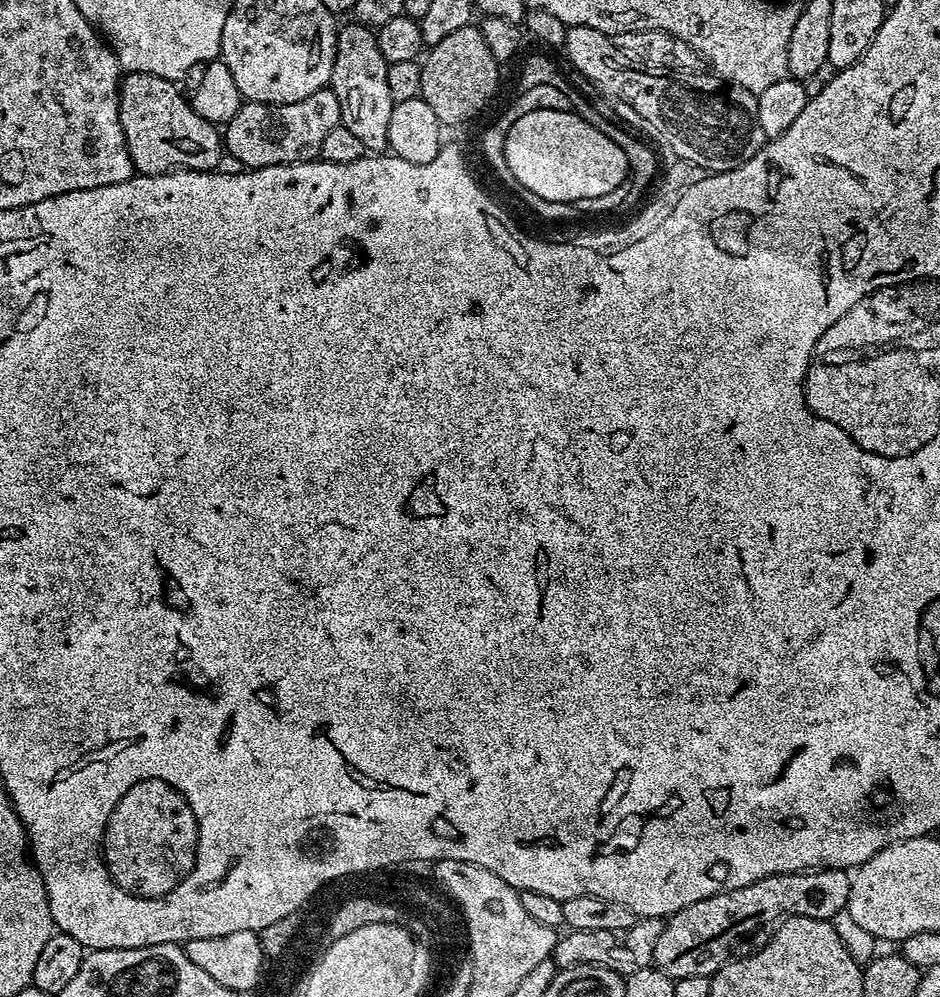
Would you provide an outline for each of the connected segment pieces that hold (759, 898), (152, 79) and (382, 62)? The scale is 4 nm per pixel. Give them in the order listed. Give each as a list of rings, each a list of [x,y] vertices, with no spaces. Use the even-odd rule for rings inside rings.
[[[818,868],[774,874],[758,882],[750,882],[750,886],[719,892],[678,910],[664,920],[662,934],[658,934],[658,946],[654,946],[652,964],[674,981],[699,976],[711,978],[726,963],[728,943],[738,939],[747,928],[768,924],[775,916],[831,920],[847,909],[851,885],[851,875],[845,869]]]
[[[137,72],[127,73],[123,77],[120,85],[120,121],[122,122],[122,130],[124,131],[124,141],[128,146],[128,157],[132,160],[133,169],[142,176],[160,176],[163,172],[174,172],[182,168],[189,168],[195,172],[210,172],[221,167],[220,152],[222,156],[222,132],[217,125],[206,122],[206,118],[202,118],[202,114],[198,114],[192,108],[192,101],[187,95],[184,96],[179,92],[177,85],[166,78],[158,78],[154,74],[138,74]]]
[[[351,22],[336,33],[336,53],[332,71],[332,93],[338,98],[340,122],[362,141],[365,153],[384,154],[389,151],[390,114],[396,101],[390,98],[390,86],[386,83],[388,63],[378,50],[375,31],[366,24]]]

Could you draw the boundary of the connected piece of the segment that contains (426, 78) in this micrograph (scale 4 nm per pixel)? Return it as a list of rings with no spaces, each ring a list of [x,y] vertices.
[[[477,25],[454,30],[434,44],[425,55],[420,98],[430,106],[442,126],[456,126],[476,117],[488,104],[498,86],[500,65]]]

